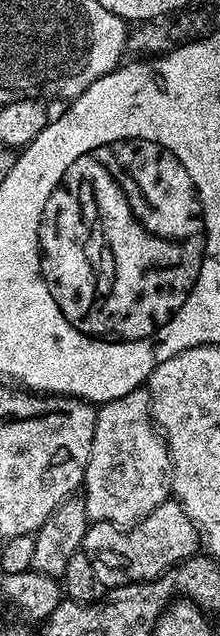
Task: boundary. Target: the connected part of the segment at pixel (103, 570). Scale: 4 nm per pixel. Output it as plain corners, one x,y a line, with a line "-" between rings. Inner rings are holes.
167,498
128,530
122,530
116,524
90,523
81,547
91,562
98,585
110,589
157,579
181,561
198,555
202,542
197,527
187,518
180,504
176,499

